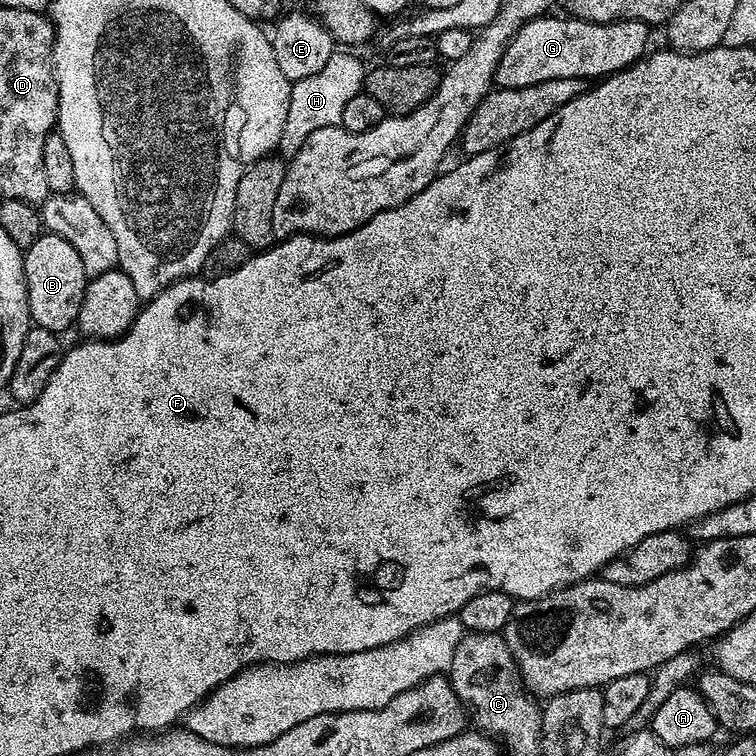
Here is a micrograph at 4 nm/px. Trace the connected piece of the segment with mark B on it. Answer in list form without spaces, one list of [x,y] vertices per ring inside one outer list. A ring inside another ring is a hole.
[[[42,234],[34,246],[23,249],[24,281],[28,291],[28,315],[31,323],[57,334],[64,334],[68,327],[80,319],[80,307],[89,276],[82,270],[78,250],[66,238]]]

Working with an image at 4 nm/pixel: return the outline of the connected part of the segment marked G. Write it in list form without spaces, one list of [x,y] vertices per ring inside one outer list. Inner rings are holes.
[[[545,14],[537,16],[535,20],[524,21],[514,38],[508,41],[498,62],[494,81],[496,88],[534,86],[554,78],[603,78],[629,68],[649,51],[647,27],[605,26],[575,18],[559,20],[552,15],[556,14]]]

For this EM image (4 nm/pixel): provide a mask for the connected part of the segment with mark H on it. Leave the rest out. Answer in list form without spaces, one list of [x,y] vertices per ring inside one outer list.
[[[333,51],[330,62],[318,70],[318,74],[310,74],[310,78],[302,78],[292,85],[290,94],[290,110],[286,114],[285,137],[303,138],[314,134],[314,130],[335,128],[342,122],[342,114],[350,98],[361,95],[364,87],[366,67],[356,56],[351,56],[351,51]]]

